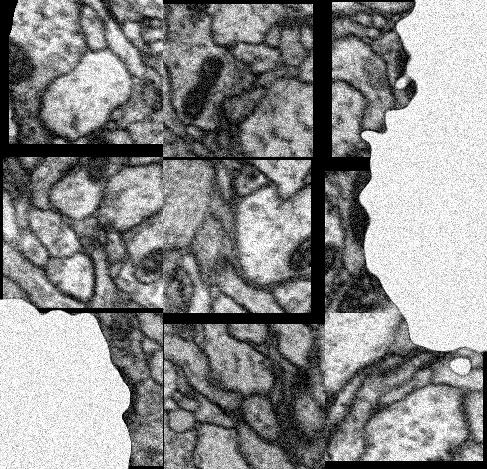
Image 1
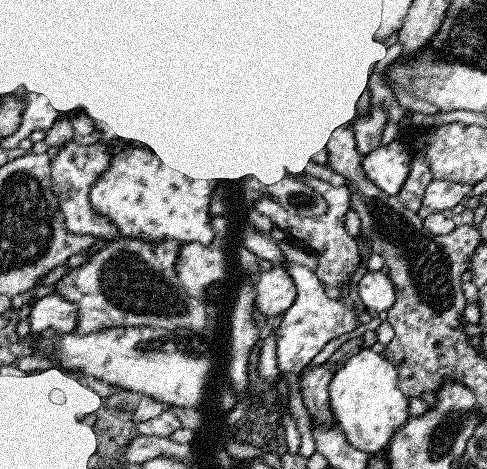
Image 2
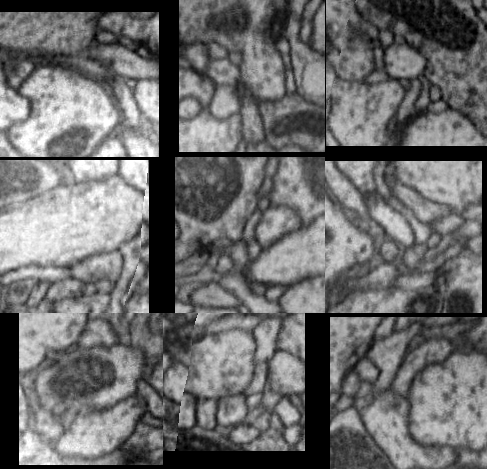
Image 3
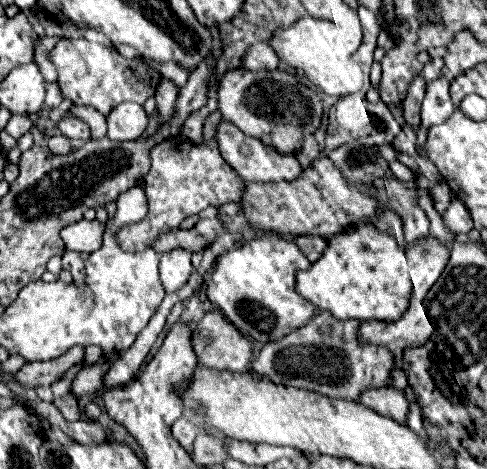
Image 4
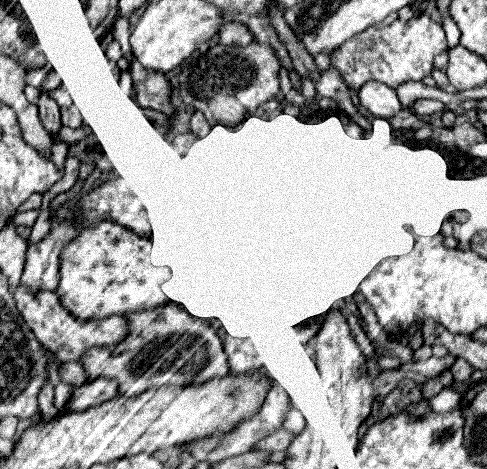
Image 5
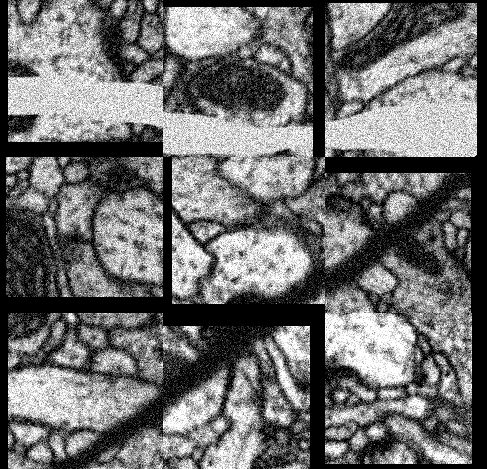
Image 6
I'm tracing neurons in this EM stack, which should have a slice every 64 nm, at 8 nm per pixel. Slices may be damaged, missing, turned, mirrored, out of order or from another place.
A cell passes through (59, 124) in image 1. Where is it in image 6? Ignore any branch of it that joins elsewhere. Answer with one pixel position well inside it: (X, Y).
(193, 25)

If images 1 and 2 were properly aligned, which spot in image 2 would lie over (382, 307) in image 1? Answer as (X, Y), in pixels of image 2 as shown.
(198, 370)

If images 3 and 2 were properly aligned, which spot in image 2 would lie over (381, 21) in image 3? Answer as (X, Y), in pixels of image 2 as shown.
(376, 247)

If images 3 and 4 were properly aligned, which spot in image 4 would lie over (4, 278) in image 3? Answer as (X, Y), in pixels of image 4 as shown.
(313, 460)

